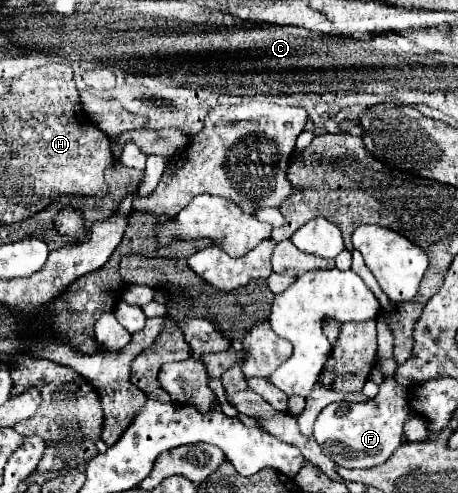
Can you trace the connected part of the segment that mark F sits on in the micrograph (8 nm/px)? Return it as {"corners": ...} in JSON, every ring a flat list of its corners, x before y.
{"corners":[[384,313,376,315,378,325,378,367,386,377,380,385,380,393,366,403,330,403,322,409,314,423,314,439,322,447,322,453,330,457,336,465,350,467,350,469,364,469,376,467,390,459,396,447,402,443,402,429,404,421,410,415,408,405,408,389,398,385,394,379,394,371,398,363,392,357,392,331,384,319]]}

